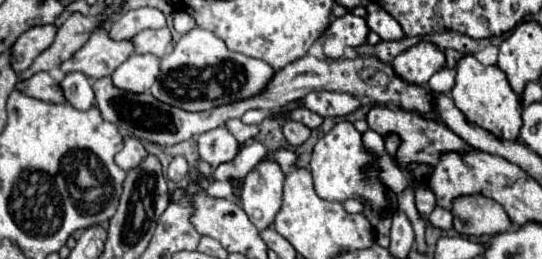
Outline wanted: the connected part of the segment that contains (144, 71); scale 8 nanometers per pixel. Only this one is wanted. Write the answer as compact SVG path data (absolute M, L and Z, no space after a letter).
M133 53L111 75L113 85L131 93L147 93L159 75L159 59L155 55Z

